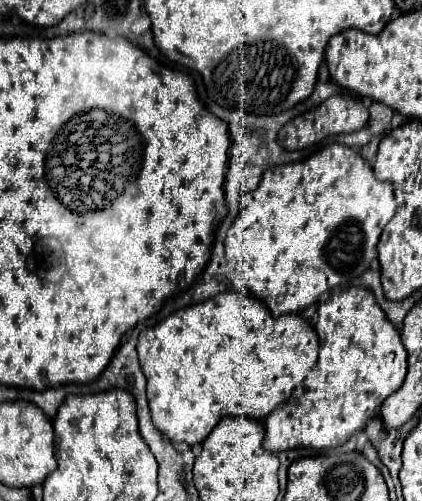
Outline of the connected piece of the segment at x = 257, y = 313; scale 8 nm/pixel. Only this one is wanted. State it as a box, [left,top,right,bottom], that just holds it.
[137,293,319,445]

